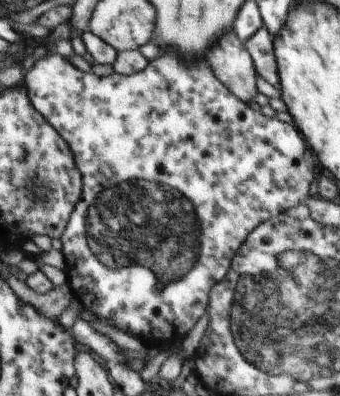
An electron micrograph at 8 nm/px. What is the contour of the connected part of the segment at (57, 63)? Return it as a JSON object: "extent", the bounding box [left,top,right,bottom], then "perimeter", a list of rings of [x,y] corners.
{"extent":[22,49,320,348],"perimeter":[[[168,49],[158,59],[150,60],[148,67],[138,73],[124,76],[115,71],[105,77],[84,73],[72,65],[68,58],[60,54],[47,53],[35,61],[30,71],[24,72],[22,83],[28,92],[32,105],[38,110],[38,113],[46,118],[46,121],[52,125],[72,150],[76,167],[82,176],[83,189],[80,201],[75,205],[64,228],[64,233],[60,237],[62,241],[61,252],[66,263],[67,284],[73,298],[80,301],[85,310],[93,311],[98,317],[114,323],[118,329],[133,335],[147,347],[167,348],[185,338],[188,331],[204,315],[212,288],[226,277],[228,267],[230,267],[230,259],[242,247],[246,237],[261,223],[278,214],[286,214],[286,211],[292,207],[304,204],[311,193],[308,189],[310,189],[311,183],[317,180],[317,173],[320,171],[316,154],[298,128],[295,129],[292,124],[253,110],[247,103],[240,101],[238,97],[230,93],[229,89],[226,89],[226,86],[215,77],[205,59],[182,61],[182,57],[178,55],[176,49]]]}

